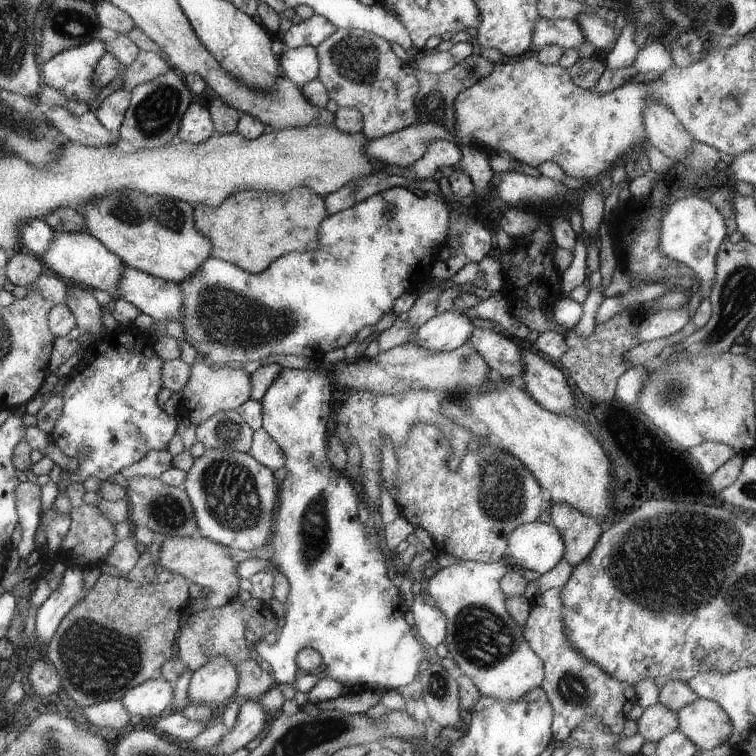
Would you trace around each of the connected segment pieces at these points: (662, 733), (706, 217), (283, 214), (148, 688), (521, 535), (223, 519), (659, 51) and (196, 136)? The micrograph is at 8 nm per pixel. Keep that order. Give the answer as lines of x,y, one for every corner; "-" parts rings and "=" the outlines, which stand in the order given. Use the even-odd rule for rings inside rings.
658,702
654,706
645,708
637,724
639,733
646,740
658,742
678,730
680,720
677,712
=
699,197
680,198
668,202
667,209
661,218
660,244
664,256
673,261
688,265
700,279
699,293
689,297
691,316
702,300
710,298
717,278
717,256
724,239
728,238
726,221
722,213
709,200
=
301,187
292,195
240,191
223,200
219,207
199,204
194,209
195,227
214,246
210,256
239,265
241,269
252,274
266,271
276,259
292,250
310,252
320,248
318,230
330,214
325,197
318,196
306,187
=
162,676
148,679
131,688
122,698
123,707
145,721
164,712
172,702
172,686
=
534,521
511,532
506,553
516,569
529,568
543,575
563,559
566,545
555,525
=
206,449
204,454
193,462
182,487
194,511
197,535
216,541
225,547
251,551
255,559
268,552
268,546
273,538
276,510
280,504
280,485
274,477
274,470
260,464
249,453
=
650,38
643,46
641,46
633,64
630,66
635,68
640,74
646,74
650,70
663,73
668,70
674,62
668,49
665,48
666,43
=
193,102
184,112
177,140
187,143
206,143
215,134
215,126
209,108

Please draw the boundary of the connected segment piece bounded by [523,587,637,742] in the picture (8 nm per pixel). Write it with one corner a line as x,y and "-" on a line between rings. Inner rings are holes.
552,587
535,597
532,608
523,628
528,632
528,644
548,660
548,680
544,681
544,690
555,709
555,722
552,732
556,740
563,742
570,732
586,718
596,717
601,723
611,728
615,735
622,733
628,713
637,703
633,685
617,681
604,672
597,664
587,661
567,640
566,629
563,627
562,589

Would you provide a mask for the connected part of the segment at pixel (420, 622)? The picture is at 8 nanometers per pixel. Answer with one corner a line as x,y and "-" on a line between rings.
420,593
413,598
410,608
416,624
416,632
419,632
424,644
436,648
444,643
447,637
446,615
438,607
427,604

